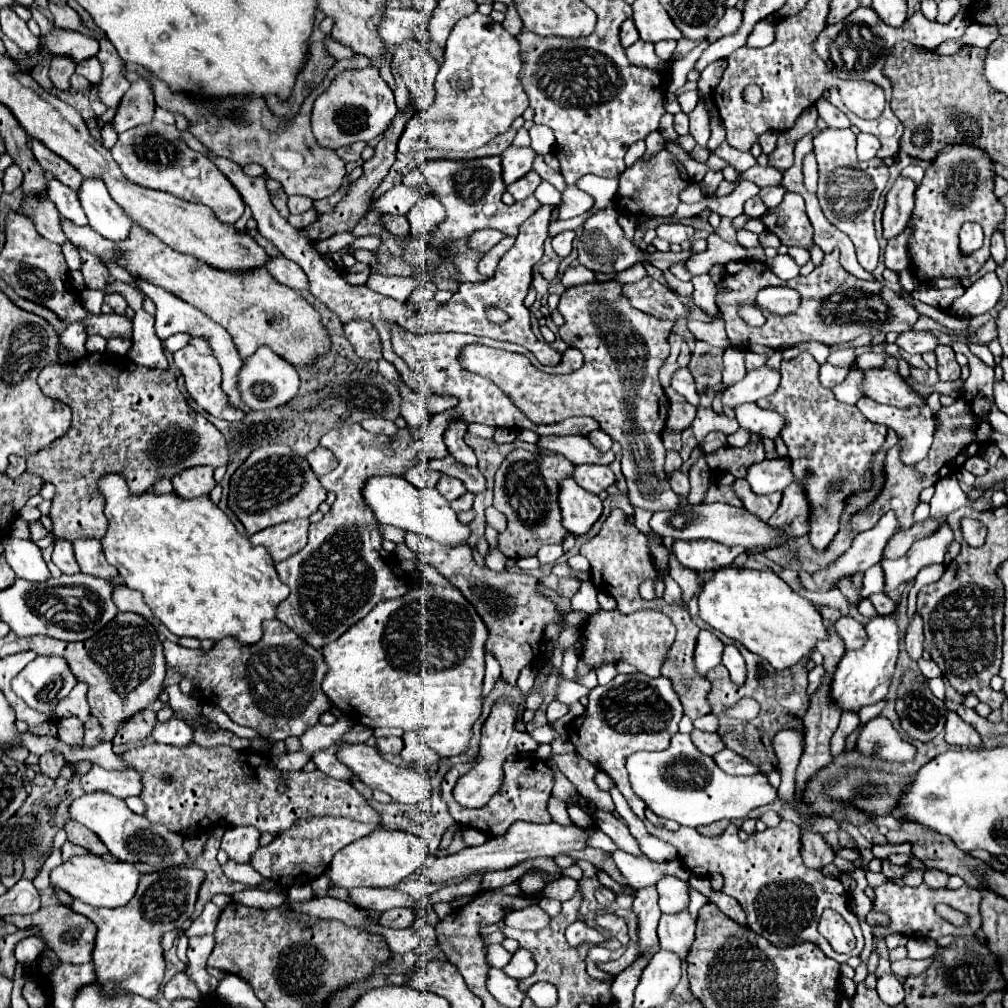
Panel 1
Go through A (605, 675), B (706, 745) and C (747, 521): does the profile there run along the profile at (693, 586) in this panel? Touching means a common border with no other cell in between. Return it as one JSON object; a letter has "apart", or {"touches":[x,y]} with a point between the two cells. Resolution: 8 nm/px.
{"A":"apart","B":"apart","C":{"touches":[667,537]}}

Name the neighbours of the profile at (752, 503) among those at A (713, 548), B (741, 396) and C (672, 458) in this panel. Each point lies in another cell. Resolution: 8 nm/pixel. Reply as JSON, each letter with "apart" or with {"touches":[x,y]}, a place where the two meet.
{"A":"apart","B":"apart","C":"apart"}

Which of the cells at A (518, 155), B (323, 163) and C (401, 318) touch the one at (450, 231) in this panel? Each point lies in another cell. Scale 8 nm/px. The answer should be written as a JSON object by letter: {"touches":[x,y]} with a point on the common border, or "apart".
{"A":{"touches":[501,171]},"B":"apart","C":{"touches":[525,220]}}

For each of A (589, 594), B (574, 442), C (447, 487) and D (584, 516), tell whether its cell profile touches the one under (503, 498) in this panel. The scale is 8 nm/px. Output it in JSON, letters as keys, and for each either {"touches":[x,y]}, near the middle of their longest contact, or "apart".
{"A":"apart","B":{"touches":[565,457]},"C":"apart","D":{"touches":[558,500]}}

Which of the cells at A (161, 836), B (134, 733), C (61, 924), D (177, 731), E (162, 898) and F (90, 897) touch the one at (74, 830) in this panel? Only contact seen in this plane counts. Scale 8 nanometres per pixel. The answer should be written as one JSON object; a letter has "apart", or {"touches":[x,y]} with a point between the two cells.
{"A":{"touches":[93,833]},"B":"apart","C":"apart","D":"apart","E":"apart","F":{"touches":[94,854]}}

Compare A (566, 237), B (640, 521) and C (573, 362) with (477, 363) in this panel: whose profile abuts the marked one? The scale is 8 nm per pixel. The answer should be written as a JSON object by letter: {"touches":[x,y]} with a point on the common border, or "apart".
{"A":"apart","B":{"touches":[643,508]},"C":{"touches":[560,374]}}

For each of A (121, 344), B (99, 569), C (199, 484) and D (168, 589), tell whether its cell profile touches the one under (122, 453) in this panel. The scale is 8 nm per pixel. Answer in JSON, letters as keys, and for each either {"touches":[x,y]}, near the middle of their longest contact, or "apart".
{"A":{"touches":[116,353]},"B":{"touches":[86,537]},"C":{"touches":[193,467]},"D":{"touches":[104,497]}}

